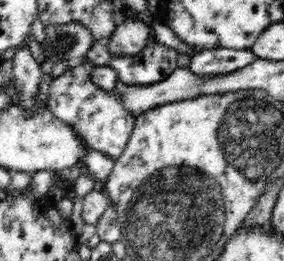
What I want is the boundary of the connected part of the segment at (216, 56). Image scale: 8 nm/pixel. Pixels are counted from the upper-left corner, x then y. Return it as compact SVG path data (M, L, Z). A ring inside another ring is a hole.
M196 49L191 57L189 69L192 73L201 76L217 76L233 71L239 71L253 63L257 56L250 49Z

